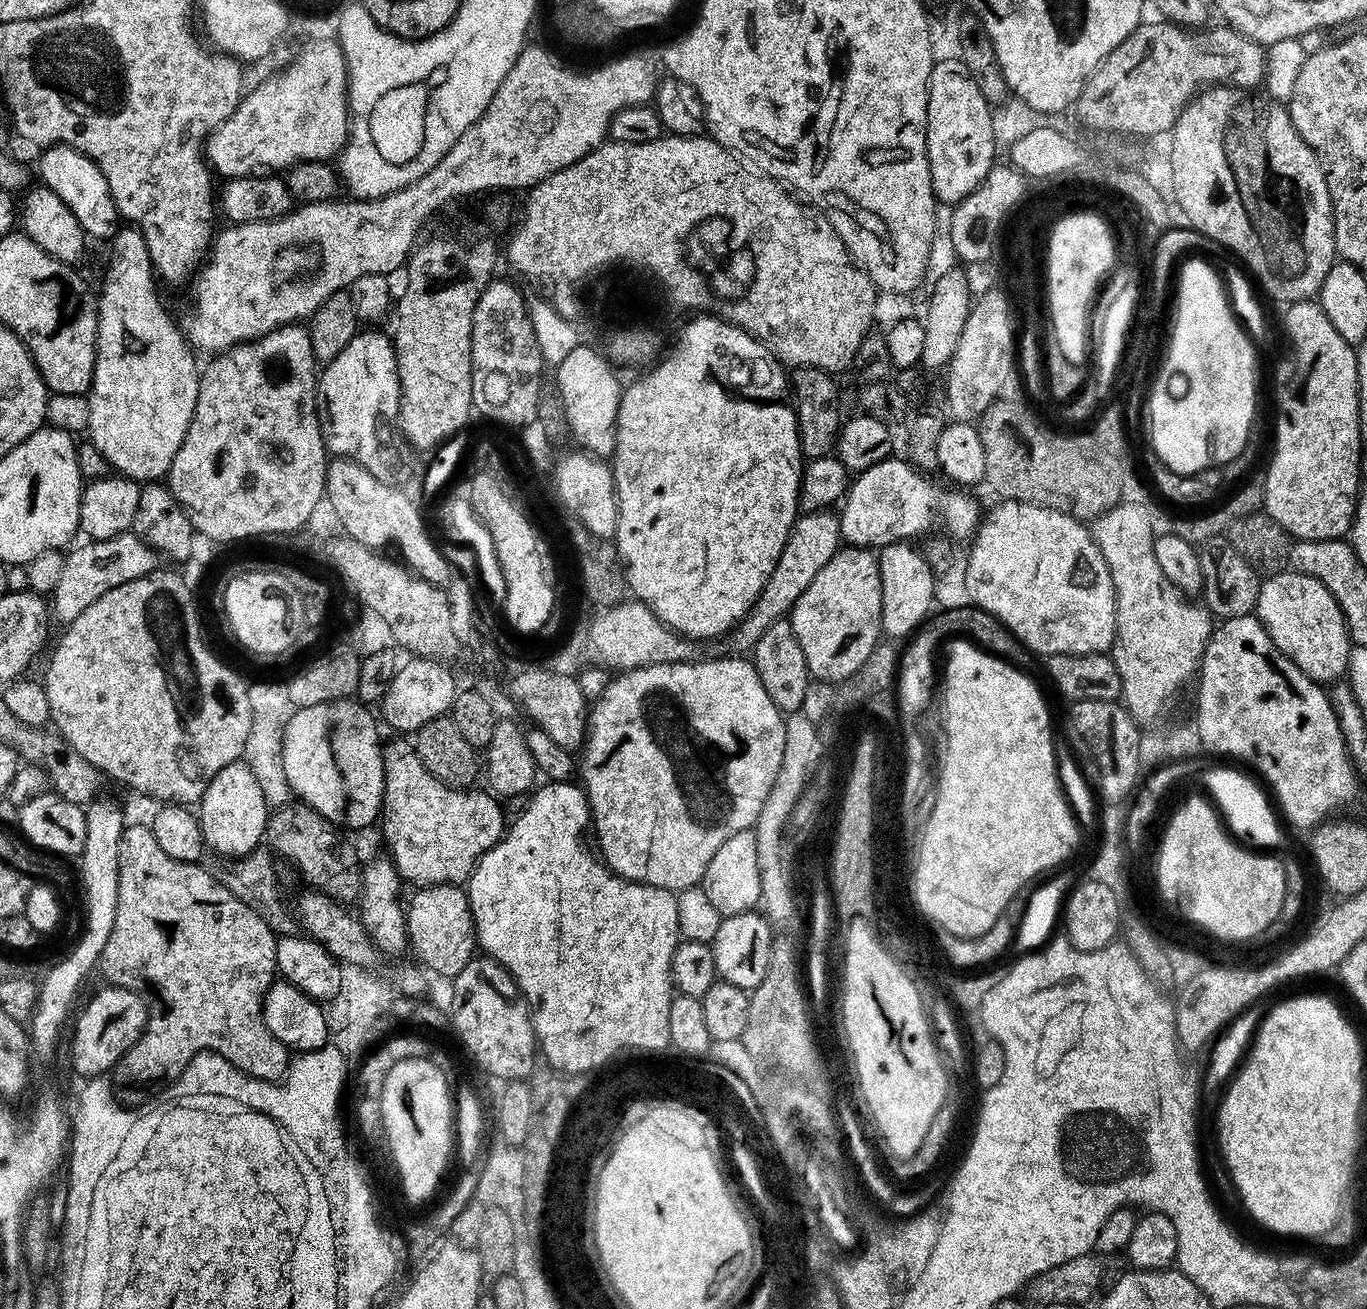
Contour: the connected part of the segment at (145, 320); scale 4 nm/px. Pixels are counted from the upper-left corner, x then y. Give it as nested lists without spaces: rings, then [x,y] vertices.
[[[124,226],[110,241],[112,257],[108,260],[108,273],[104,285],[98,288],[96,313],[96,361],[92,371],[92,387],[87,393],[89,422],[86,429],[90,443],[98,446],[109,465],[119,475],[137,482],[156,482],[167,477],[174,462],[174,454],[182,446],[198,402],[201,369],[196,368],[196,356],[188,337],[172,321],[156,293],[156,280],[152,277],[154,253],[146,250],[146,238],[142,238],[136,226]]]

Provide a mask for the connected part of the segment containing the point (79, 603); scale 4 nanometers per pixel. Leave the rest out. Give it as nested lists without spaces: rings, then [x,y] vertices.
[[[129,530],[118,534],[114,538],[105,540],[88,540],[81,548],[73,547],[60,573],[56,576],[56,589],[50,595],[50,612],[60,626],[67,626],[86,610],[102,594],[114,590],[114,586],[122,586],[126,582],[134,582],[134,578],[148,576],[161,567],[161,553],[151,548],[141,536]]]

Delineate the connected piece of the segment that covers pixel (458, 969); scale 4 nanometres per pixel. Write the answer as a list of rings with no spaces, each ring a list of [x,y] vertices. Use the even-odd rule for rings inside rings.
[[[425,884],[417,887],[412,897],[407,897],[404,921],[408,927],[408,948],[413,952],[429,973],[436,976],[448,976],[454,978],[462,974],[462,970],[477,955],[476,927],[470,910],[467,891],[458,884]]]

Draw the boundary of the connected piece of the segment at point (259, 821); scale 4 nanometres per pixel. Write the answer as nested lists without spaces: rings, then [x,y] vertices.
[[[243,759],[235,760],[230,766],[218,770],[199,802],[198,819],[205,845],[211,851],[213,848],[220,858],[250,854],[265,839],[269,811],[266,798],[262,798],[262,789],[258,787],[258,778],[254,778],[254,770],[250,770]]]

